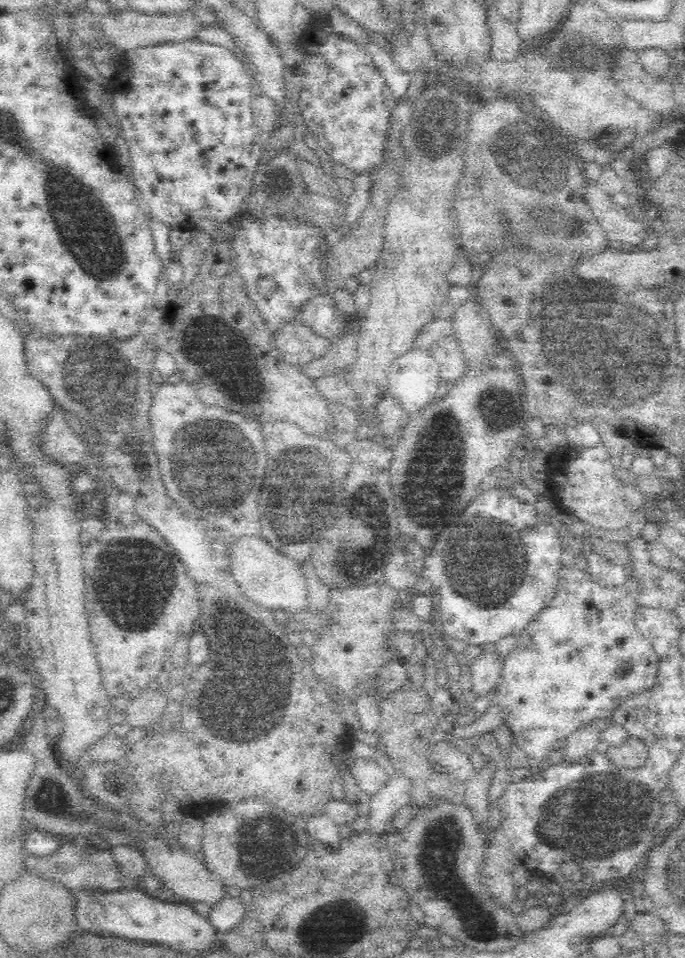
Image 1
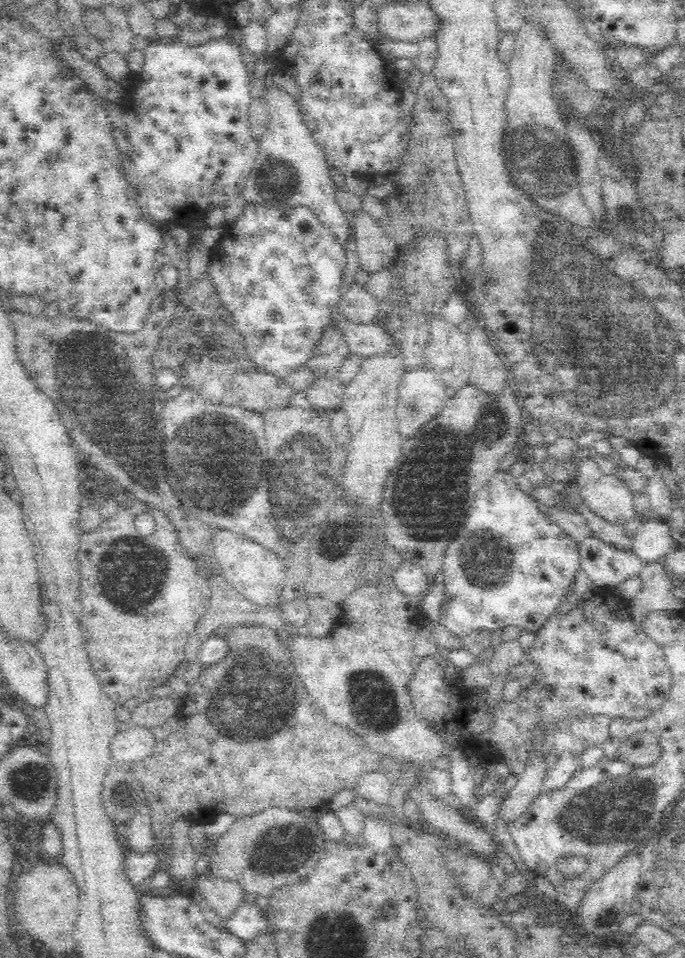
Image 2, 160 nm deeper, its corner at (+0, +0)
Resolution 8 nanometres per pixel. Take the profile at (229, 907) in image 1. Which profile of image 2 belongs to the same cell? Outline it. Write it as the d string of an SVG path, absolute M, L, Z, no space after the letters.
M238 902L238 907L224 920L225 930L237 936L239 939L252 938L254 934L263 932L265 917L261 908L252 902Z

